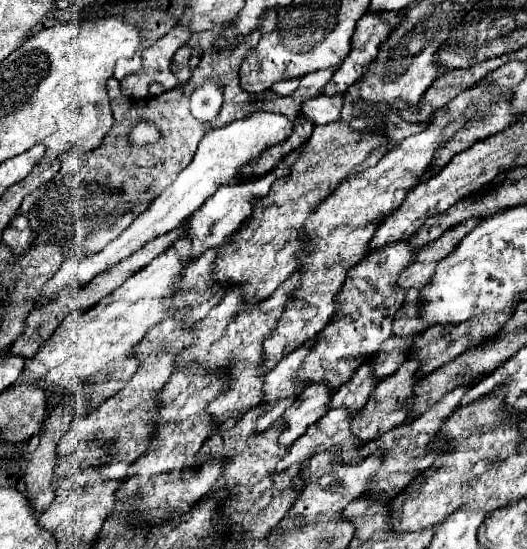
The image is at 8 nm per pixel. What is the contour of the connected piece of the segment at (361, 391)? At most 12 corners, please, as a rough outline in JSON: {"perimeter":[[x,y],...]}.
{"perimeter":[[371,359],[343,389],[333,393],[327,409],[359,413],[375,389]]}

